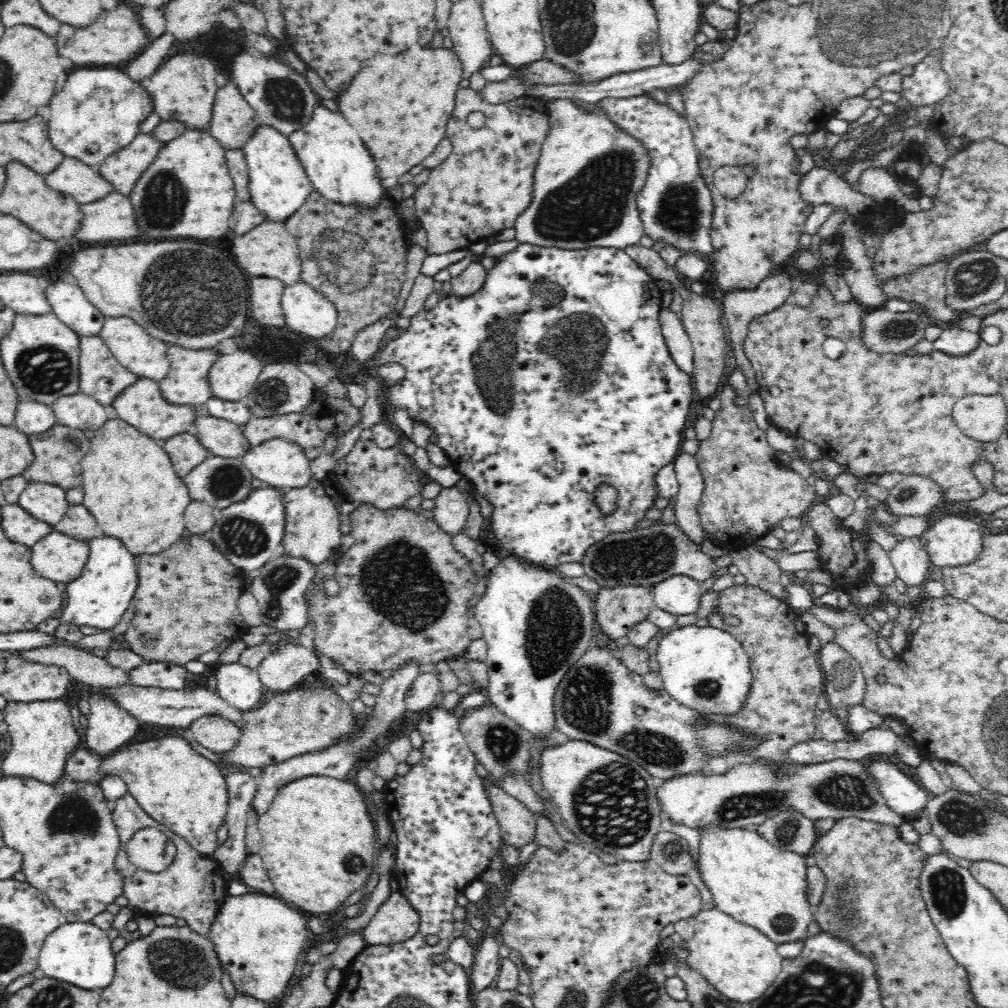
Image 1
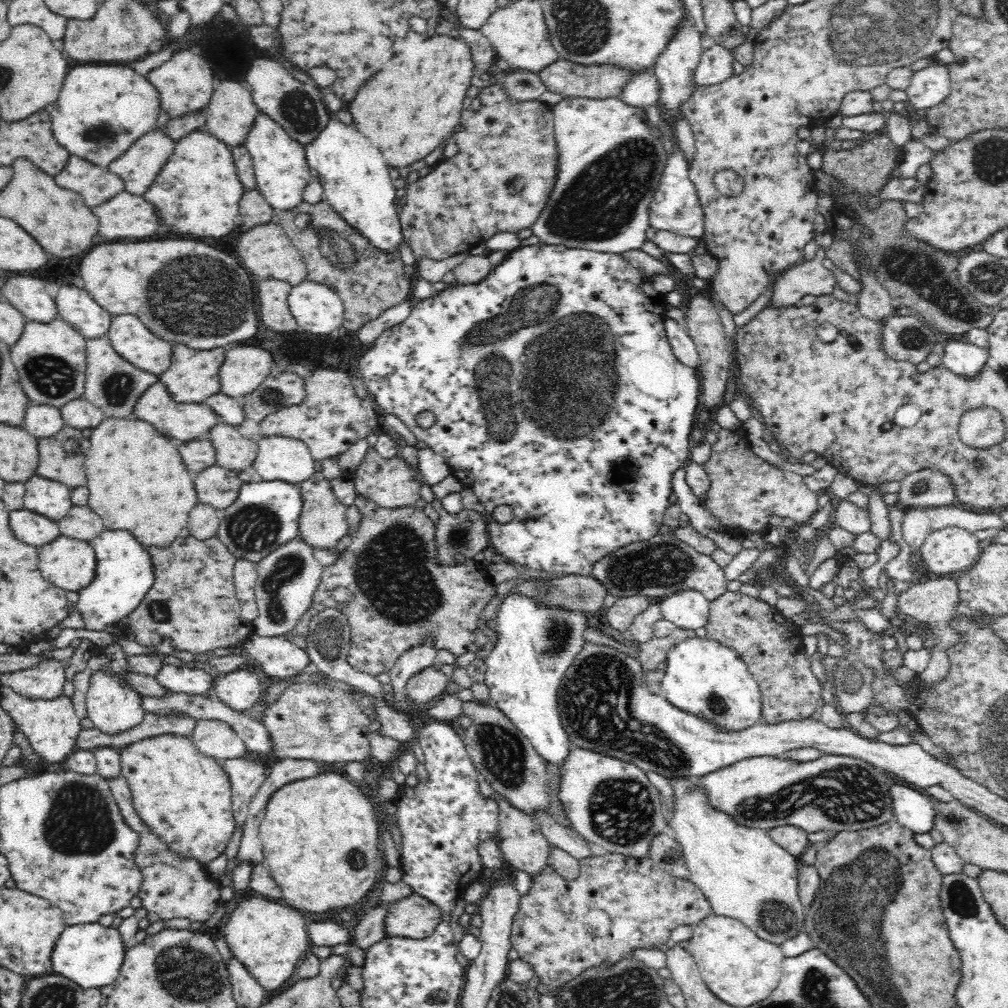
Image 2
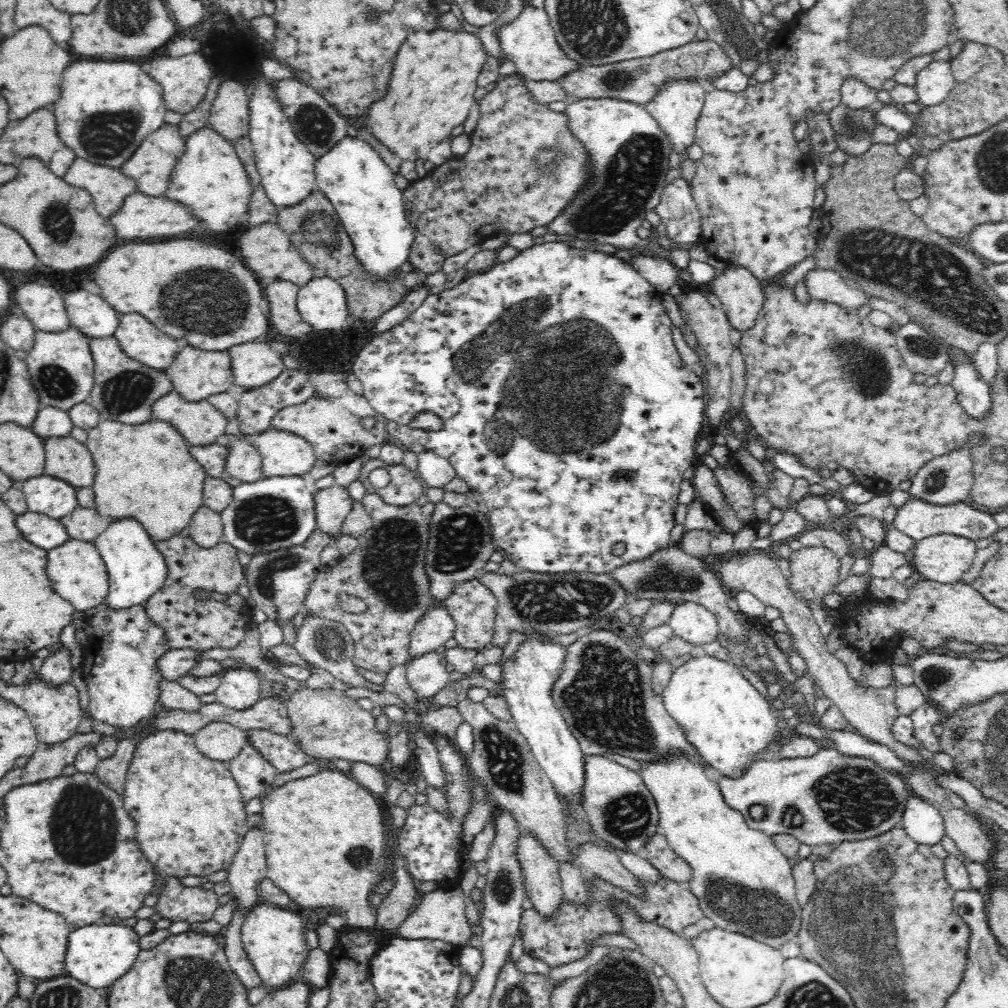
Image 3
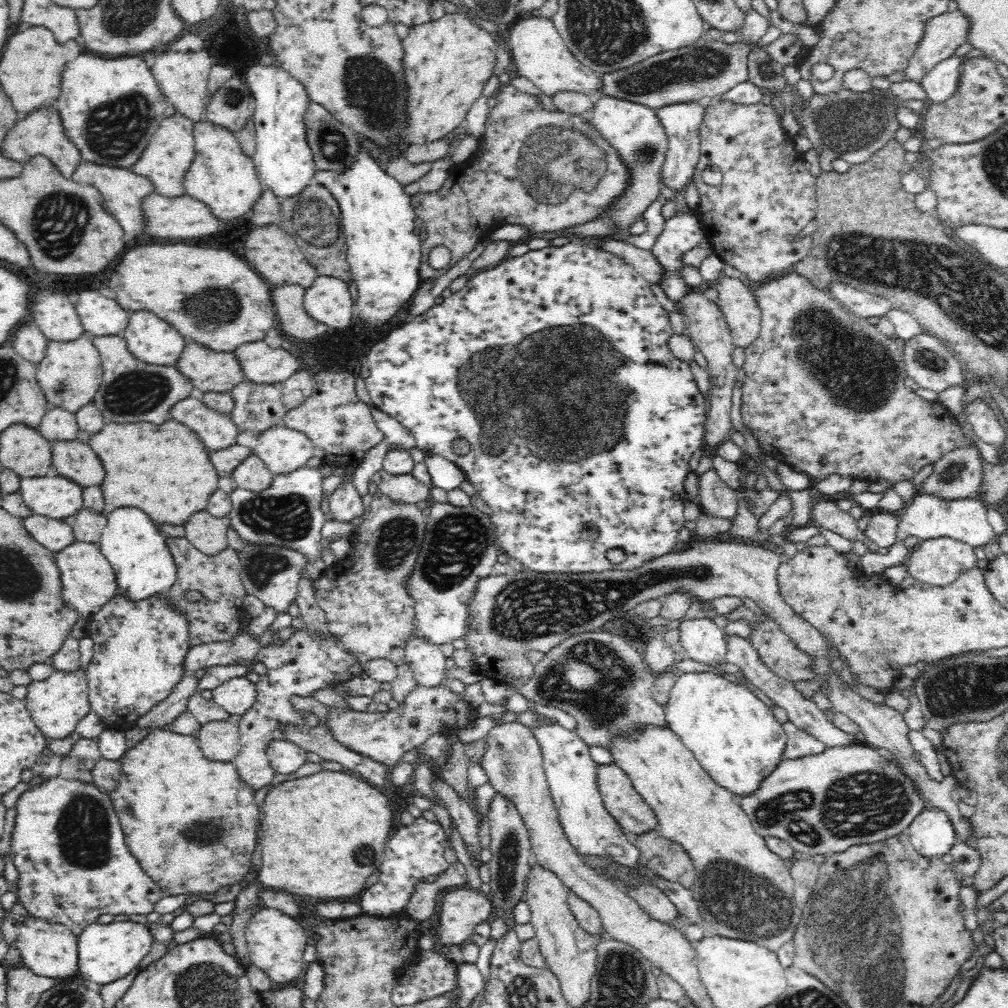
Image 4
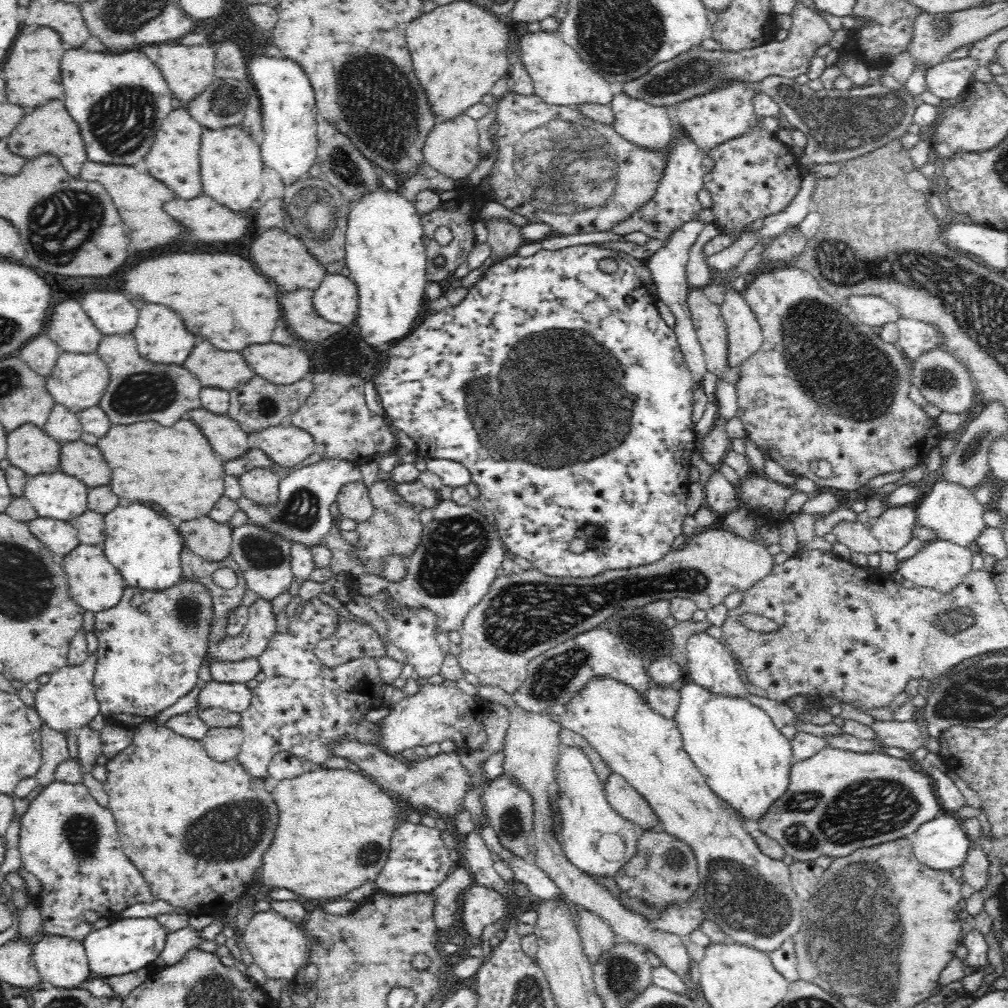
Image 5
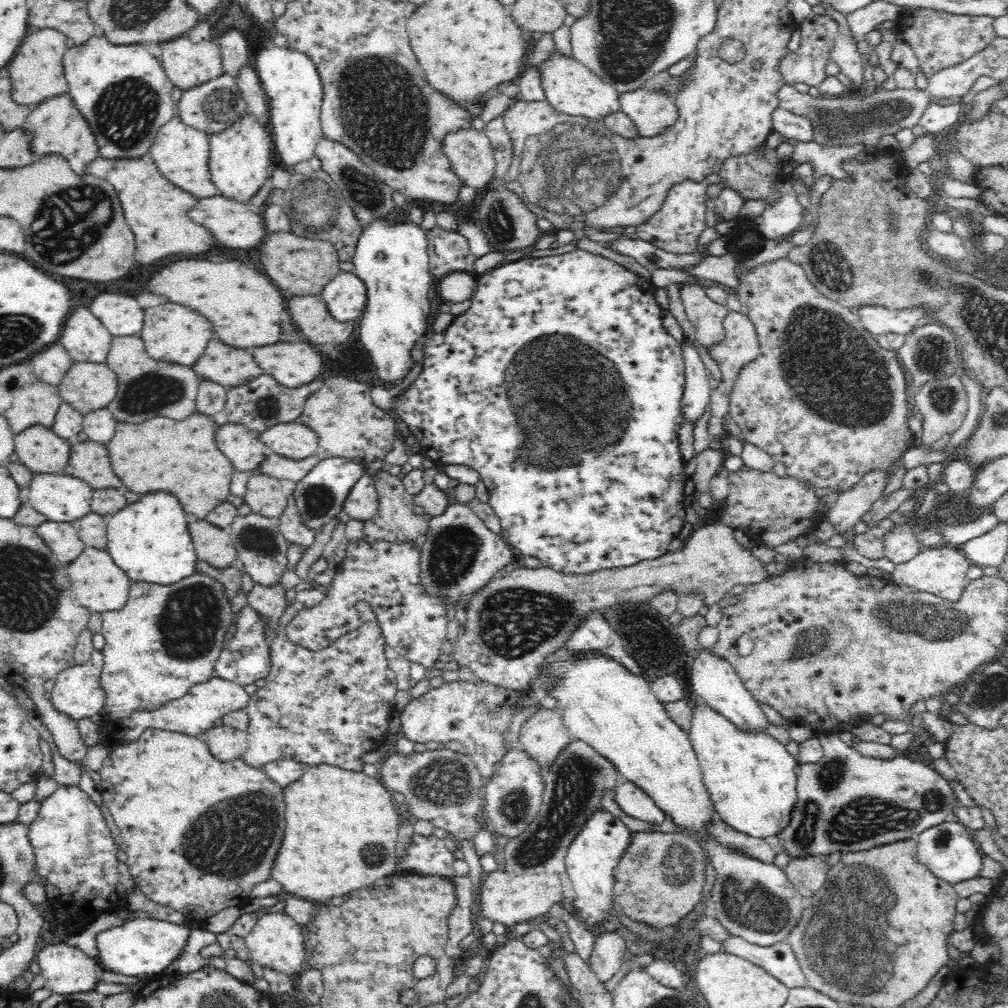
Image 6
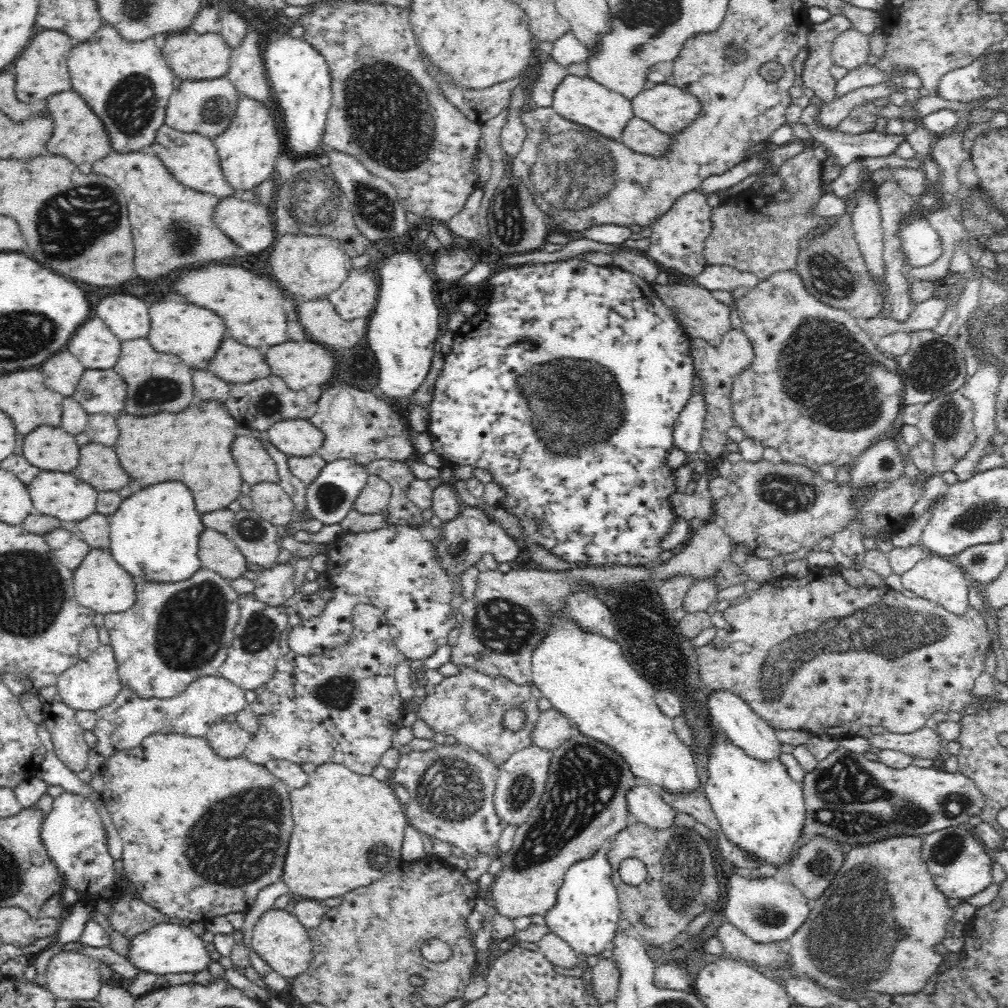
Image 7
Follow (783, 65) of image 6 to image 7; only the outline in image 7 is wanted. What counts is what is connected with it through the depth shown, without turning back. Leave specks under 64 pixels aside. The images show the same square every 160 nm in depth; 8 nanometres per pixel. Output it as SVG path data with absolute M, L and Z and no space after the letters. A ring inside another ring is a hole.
M832 15L823 23L814 23L808 36L808 58L803 63L801 78L803 86L815 92L814 100L820 103L832 102L836 96L834 88L838 82L830 75L834 40L846 30L853 27L844 15Z

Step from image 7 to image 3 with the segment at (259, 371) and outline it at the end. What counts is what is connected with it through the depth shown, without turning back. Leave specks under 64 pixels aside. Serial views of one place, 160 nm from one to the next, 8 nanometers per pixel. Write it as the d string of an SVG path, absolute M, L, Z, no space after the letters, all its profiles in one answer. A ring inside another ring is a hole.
M186 346L176 354L174 362L164 371L168 375L168 379L174 384L175 391L187 402L205 401L210 396L234 391L232 359L228 351L204 352L204 350Z

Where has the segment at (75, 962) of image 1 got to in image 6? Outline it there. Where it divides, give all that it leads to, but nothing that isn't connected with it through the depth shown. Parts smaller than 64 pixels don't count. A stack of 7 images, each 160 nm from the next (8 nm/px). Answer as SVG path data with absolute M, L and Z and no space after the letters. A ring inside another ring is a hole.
M148 916L134 919L104 930L96 936L97 961L105 970L124 976L145 974L148 979L153 979L165 973L169 974L168 966L184 952L191 928L164 920L154 920Z

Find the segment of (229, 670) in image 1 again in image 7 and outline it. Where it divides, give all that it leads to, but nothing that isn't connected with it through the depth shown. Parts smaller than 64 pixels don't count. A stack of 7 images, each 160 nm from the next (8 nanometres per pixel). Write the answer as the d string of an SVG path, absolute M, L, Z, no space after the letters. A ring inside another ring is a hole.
M218 674L197 678L180 694L169 699L138 697L132 689L123 687L110 704L95 712L96 724L91 731L97 742L91 750L107 758L116 752L136 748L152 734L176 733L202 738L214 724L242 711L248 704L245 698L243 688Z

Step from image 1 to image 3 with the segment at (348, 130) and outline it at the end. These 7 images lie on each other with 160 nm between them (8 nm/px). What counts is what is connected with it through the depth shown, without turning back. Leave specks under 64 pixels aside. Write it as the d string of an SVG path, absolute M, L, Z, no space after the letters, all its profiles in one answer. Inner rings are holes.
M350 135L324 156L315 159L317 190L321 190L334 205L342 226L353 242L357 261L377 282L388 280L390 274L396 272L400 272L401 281L404 273L400 268L409 260L410 246L417 234L414 225L406 220L403 192L396 187L394 175L371 145Z

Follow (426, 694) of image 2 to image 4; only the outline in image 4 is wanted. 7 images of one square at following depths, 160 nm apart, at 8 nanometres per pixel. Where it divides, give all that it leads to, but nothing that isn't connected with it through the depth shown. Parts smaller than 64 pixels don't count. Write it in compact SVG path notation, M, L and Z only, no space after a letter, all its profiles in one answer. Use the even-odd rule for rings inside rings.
M416 635L406 643L406 667L411 671L416 684L435 687L444 682L444 672L449 669L450 661L442 655L440 645Z

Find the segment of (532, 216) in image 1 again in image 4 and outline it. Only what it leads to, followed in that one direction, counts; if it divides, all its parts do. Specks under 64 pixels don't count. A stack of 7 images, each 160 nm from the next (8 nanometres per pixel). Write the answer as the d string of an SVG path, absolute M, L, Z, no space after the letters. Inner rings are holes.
M604 95L596 103L587 116L586 122L593 126L610 145L618 151L620 159L628 165L628 175L631 177L629 187L622 196L618 196L604 214L598 219L608 217L614 223L614 231L629 230L628 226L639 218L643 212L658 198L662 184L661 168L668 150L668 139L664 127L656 115L655 109L644 104L614 98Z

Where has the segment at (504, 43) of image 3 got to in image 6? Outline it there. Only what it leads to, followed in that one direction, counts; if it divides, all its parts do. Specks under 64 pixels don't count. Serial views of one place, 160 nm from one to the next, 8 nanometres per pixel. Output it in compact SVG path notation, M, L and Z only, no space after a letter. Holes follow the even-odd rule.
M554 50L538 66L538 71L542 73L542 89L546 95L545 100L561 113L570 116L584 116L601 123L608 114L621 111L620 93L611 84L608 84L608 81L602 80L575 57L566 57Z

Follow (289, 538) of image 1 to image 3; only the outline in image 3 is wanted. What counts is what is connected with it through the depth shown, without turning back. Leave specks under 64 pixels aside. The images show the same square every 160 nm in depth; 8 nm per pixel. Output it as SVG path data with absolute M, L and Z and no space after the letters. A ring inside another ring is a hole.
M335 484L314 494L317 529L323 534L340 536L340 530L352 510L353 499L349 492L349 488Z

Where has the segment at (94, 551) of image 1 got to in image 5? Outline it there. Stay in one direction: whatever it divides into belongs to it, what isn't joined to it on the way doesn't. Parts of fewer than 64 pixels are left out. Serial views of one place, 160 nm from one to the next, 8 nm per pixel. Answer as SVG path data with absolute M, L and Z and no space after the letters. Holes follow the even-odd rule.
M121 503L104 515L105 541L101 544L108 560L124 577L126 587L164 590L178 584L182 576L180 552L185 546L174 519L140 503Z

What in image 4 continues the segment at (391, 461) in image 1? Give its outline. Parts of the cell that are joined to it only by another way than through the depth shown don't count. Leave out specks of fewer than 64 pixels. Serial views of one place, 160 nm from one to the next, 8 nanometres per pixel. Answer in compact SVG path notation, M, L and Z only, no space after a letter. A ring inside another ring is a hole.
M381 469L371 477L369 482L394 502L416 504L422 500L431 501L431 488L418 481L412 473L394 476Z

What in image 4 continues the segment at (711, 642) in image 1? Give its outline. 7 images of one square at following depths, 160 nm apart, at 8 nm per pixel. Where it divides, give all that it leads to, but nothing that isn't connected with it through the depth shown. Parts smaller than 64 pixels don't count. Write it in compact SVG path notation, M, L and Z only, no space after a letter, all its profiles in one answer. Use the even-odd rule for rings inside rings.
M720 670L715 672L678 673L670 690L665 707L665 719L670 729L681 738L684 746L693 752L701 767L712 777L718 786L726 788L738 797L748 796L758 790L760 782L770 776L770 772L782 760L786 748L787 734L762 700L758 699L744 685L736 684L731 677Z

